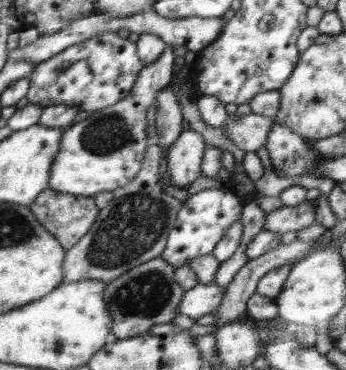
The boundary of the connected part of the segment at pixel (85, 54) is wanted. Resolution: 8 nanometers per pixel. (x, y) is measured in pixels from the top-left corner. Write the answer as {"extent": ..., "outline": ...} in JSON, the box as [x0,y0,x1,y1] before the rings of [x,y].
{"extent":[26,32,143,112],"outline":[[[117,32],[99,33],[79,45],[67,47],[65,51],[53,55],[51,59],[38,63],[30,79],[30,91],[26,95],[29,104],[39,104],[41,109],[65,104],[75,106],[75,110],[97,112],[119,103],[125,96],[131,95],[137,73],[143,67],[142,58],[135,53],[135,43],[131,38],[123,39]]]}

